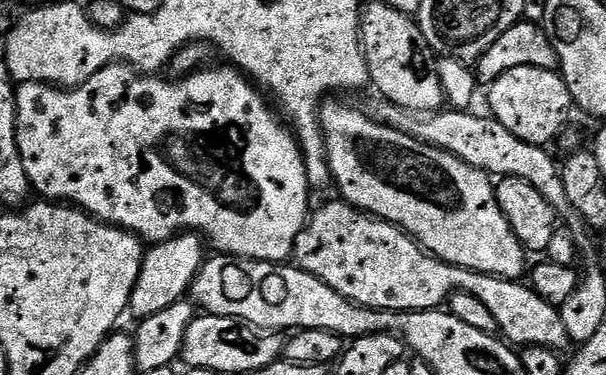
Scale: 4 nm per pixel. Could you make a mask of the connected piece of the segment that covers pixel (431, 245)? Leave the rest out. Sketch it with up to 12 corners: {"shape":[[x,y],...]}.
{"shape":[[323,102],[341,198],[435,259],[521,280],[491,176]]}

